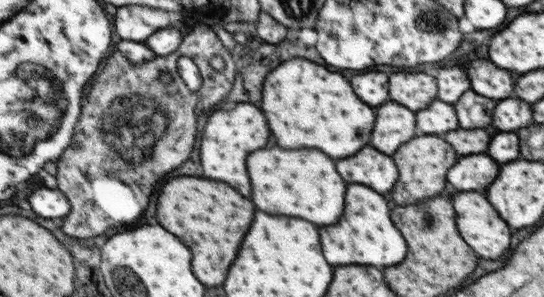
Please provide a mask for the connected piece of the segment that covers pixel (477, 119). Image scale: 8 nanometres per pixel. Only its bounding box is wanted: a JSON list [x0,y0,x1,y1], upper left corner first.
[456,90,496,128]

